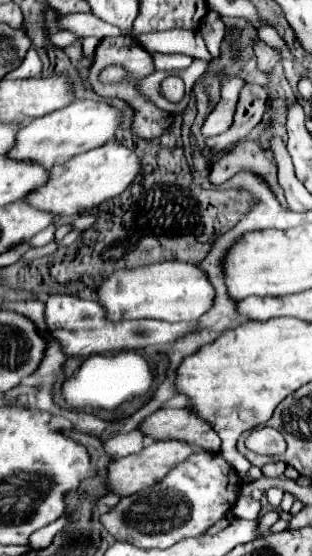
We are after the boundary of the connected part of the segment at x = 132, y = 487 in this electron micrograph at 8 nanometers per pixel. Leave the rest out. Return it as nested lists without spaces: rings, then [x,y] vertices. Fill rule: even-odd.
[[[165,440],[165,442],[153,442],[151,446],[145,446],[141,452],[113,460],[107,466],[107,490],[115,492],[119,496],[131,496],[143,488],[149,488],[151,484],[159,482],[175,464],[183,462],[191,454],[191,446],[183,444],[179,440]]]

